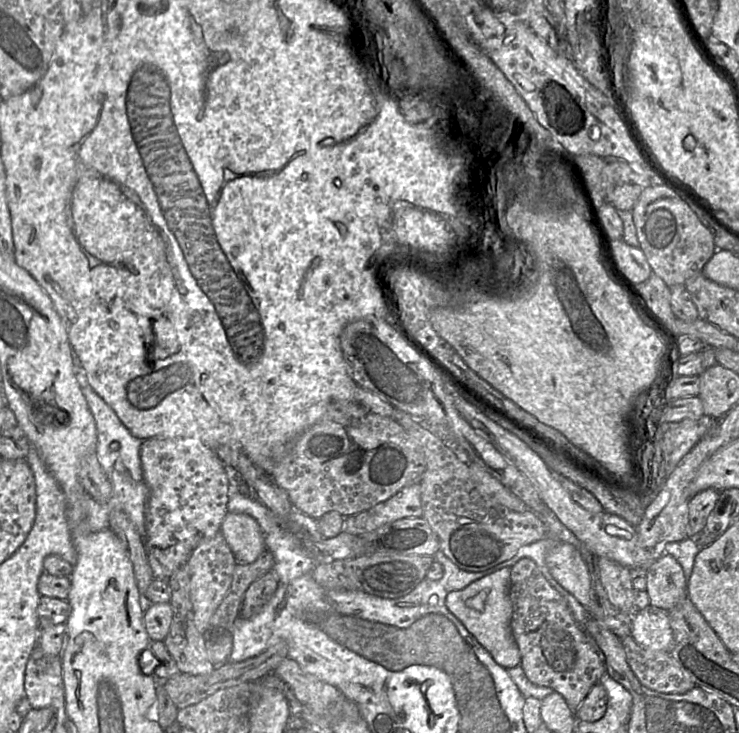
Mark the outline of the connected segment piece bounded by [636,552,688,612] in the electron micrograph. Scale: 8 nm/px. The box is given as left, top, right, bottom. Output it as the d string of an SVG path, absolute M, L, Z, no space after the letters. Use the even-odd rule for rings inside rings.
M666 552L655 560L647 570L636 573L644 573L646 575L646 591L649 595L650 605L656 606L668 612L688 596L688 580L684 575L682 566L672 555Z

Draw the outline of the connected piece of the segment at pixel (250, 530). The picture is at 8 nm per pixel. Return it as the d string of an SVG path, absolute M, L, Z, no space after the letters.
M227 512L220 532L239 564L256 561L266 549L263 531L250 515Z

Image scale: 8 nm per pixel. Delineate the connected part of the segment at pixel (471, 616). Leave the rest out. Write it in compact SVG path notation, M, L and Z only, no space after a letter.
M503 568L446 597L447 608L491 654L496 663L505 669L514 668L521 661L511 629L513 606L509 597L510 575L511 568Z

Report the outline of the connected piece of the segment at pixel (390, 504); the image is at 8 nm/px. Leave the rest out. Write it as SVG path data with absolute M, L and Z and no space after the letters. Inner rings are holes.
M420 483L398 491L387 500L366 511L345 519L343 531L362 535L403 518L420 518L423 515Z

